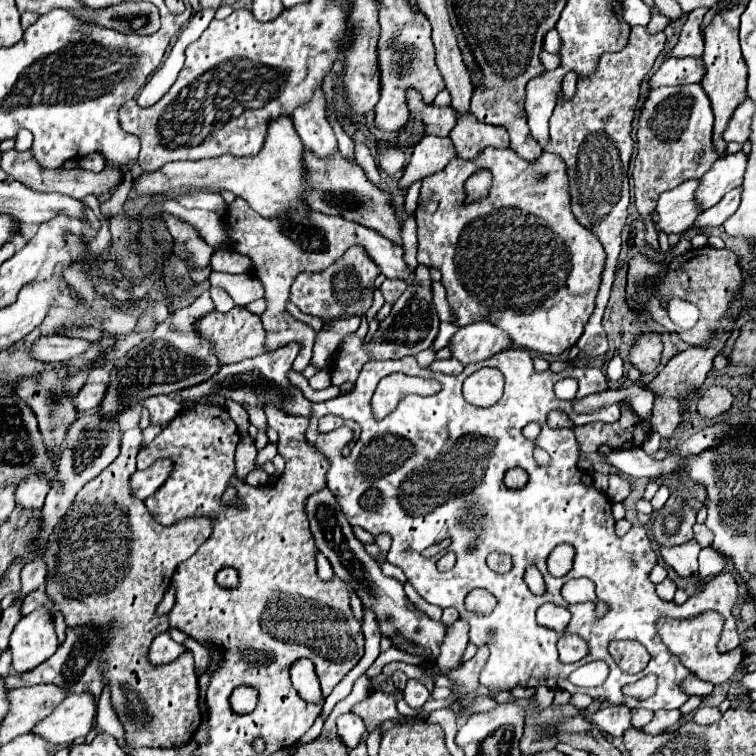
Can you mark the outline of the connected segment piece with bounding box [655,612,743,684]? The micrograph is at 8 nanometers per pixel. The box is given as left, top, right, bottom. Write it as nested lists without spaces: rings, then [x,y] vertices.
[[[703,612],[699,616],[693,618],[659,618],[659,622],[655,624],[661,640],[667,644],[667,648],[679,656],[679,660],[683,662],[683,666],[687,666],[691,672],[695,672],[695,676],[699,676],[701,680],[709,680],[713,684],[723,684],[725,680],[729,680],[735,672],[737,666],[743,660],[743,650],[733,650],[727,652],[727,656],[723,656],[717,650],[721,632],[723,632],[723,616],[717,612]]]

